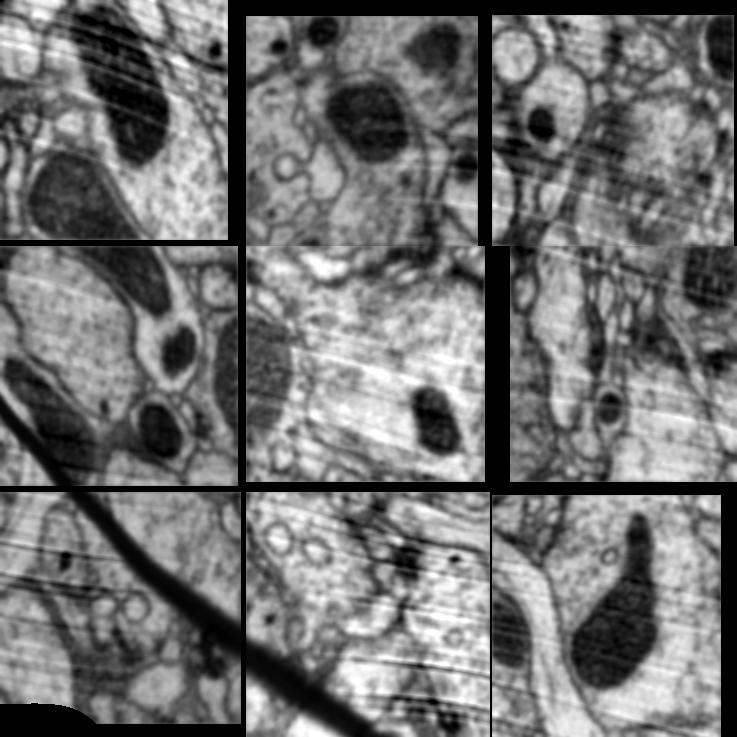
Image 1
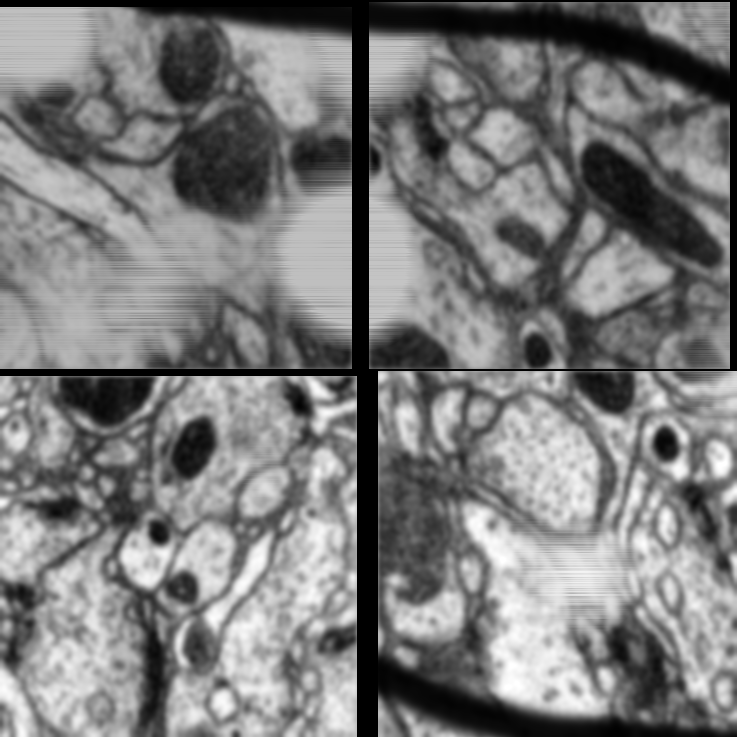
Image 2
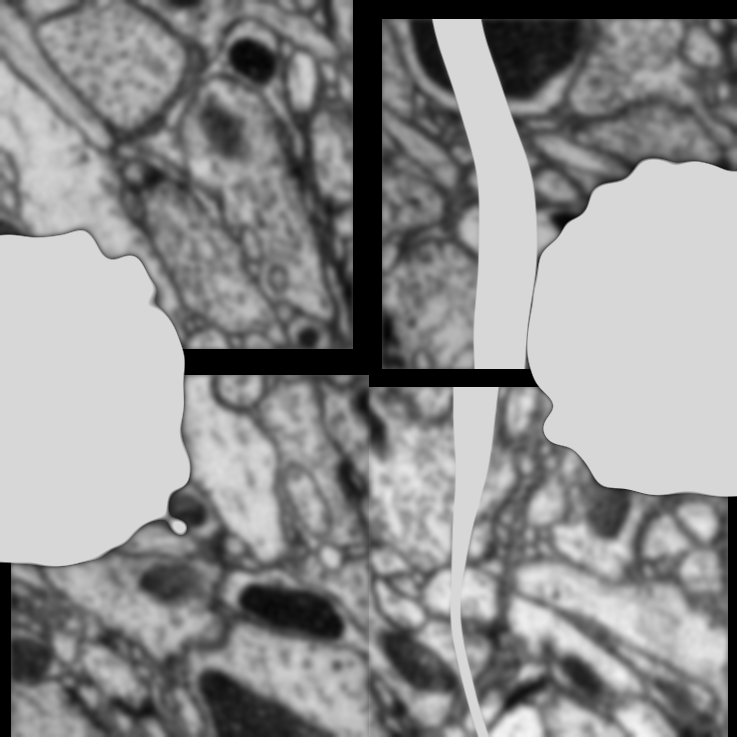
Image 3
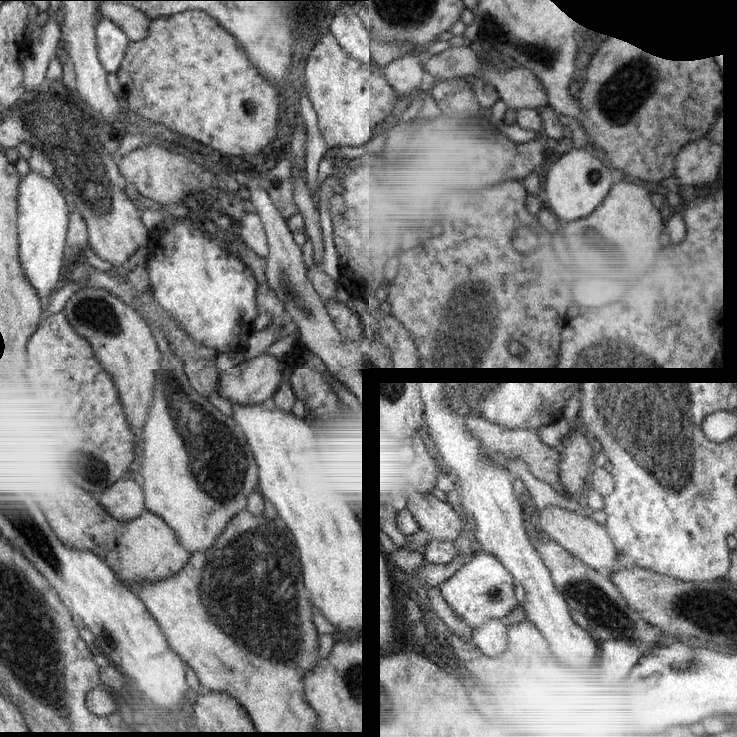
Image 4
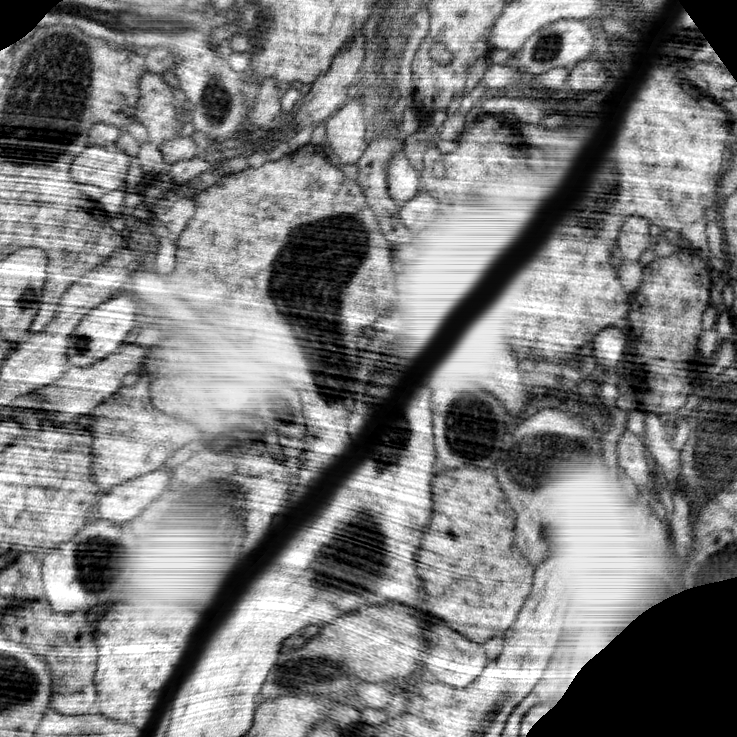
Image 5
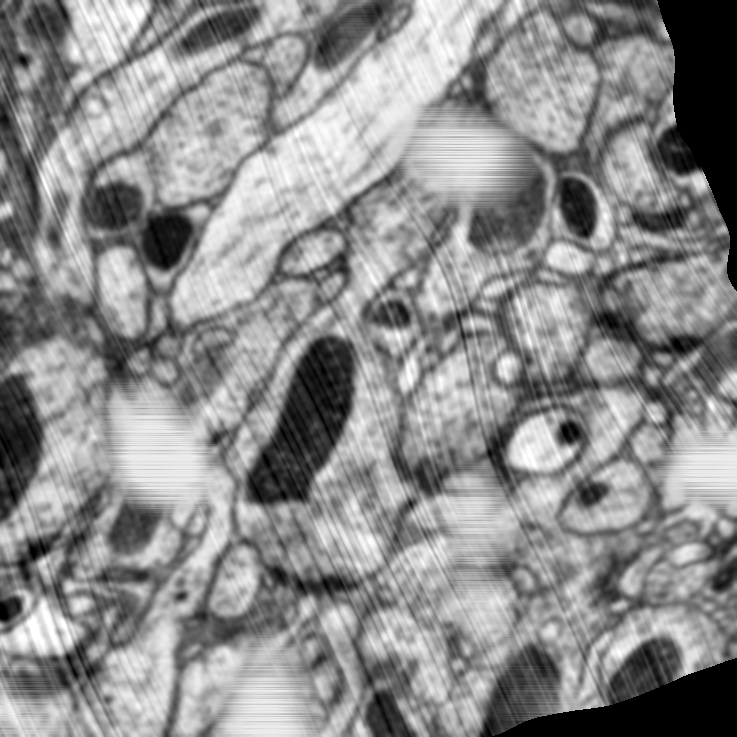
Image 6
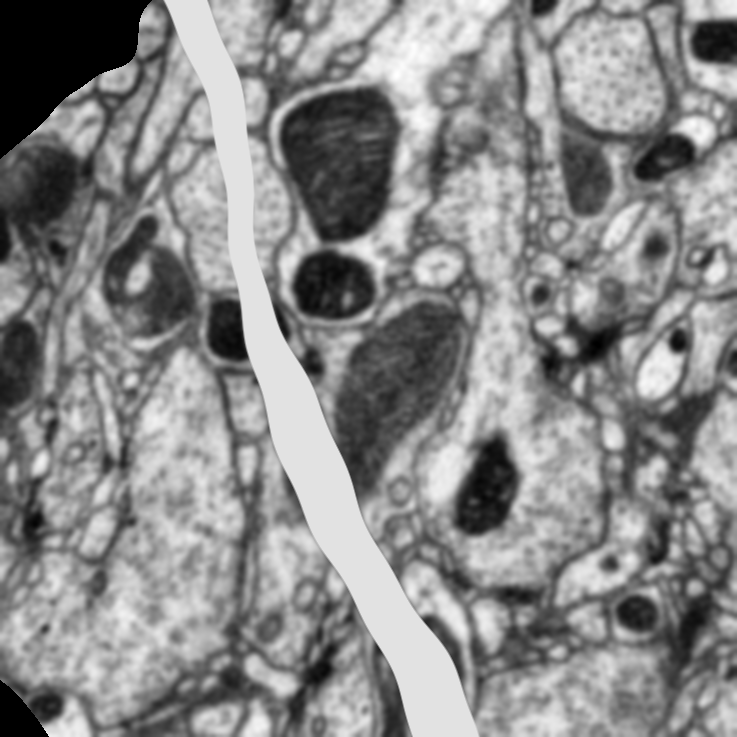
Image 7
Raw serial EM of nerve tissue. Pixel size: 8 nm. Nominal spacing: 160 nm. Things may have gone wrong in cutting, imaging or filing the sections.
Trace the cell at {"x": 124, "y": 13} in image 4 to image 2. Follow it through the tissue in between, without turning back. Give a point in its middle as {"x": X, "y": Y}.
{"x": 479, "y": 413}

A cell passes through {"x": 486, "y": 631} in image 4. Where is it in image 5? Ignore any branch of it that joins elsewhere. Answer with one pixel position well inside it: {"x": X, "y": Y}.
{"x": 417, "y": 213}

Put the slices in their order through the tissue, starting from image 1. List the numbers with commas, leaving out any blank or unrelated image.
1, 7, 5, 6, 3, 2, 4

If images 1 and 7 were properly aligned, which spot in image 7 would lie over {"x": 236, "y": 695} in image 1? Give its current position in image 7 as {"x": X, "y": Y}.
{"x": 34, "y": 635}

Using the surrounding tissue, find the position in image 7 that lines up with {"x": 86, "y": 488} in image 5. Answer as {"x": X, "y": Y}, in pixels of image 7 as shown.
{"x": 679, "y": 213}

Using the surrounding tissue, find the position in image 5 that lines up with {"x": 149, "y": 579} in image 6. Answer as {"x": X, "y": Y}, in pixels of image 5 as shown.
{"x": 432, "y": 121}

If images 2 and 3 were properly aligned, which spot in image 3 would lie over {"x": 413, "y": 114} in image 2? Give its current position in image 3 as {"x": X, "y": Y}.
{"x": 364, "y": 572}

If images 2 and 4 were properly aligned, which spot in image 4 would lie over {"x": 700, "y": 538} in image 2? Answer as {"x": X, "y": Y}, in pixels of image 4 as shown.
{"x": 370, "y": 164}

